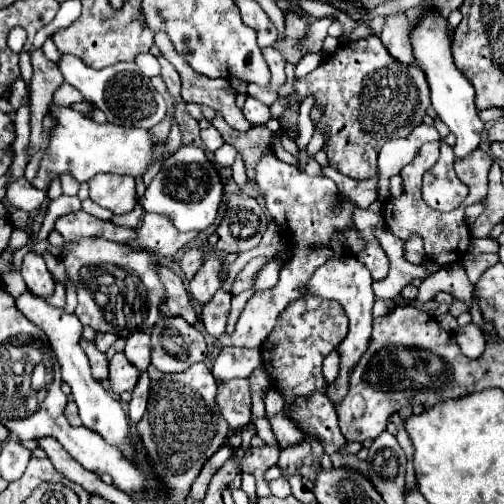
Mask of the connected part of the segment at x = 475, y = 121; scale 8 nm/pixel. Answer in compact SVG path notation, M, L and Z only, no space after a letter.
M427 12L427 16L423 16L423 20L419 22L419 28L415 28L415 32L411 34L411 46L413 46L415 62L427 74L427 82L431 88L431 104L433 104L437 116L457 136L457 142L453 146L455 160L463 160L473 150L479 148L485 124L479 118L479 112L475 108L475 102L473 102L475 92L469 84L469 80L455 68L453 54L451 54L451 40L447 36L447 22L443 20L443 16L435 16L435 12Z

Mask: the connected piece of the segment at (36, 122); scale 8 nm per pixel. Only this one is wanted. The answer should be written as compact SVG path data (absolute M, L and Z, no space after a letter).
M41 50L31 54L31 62L33 62L35 72L31 80L31 150L29 150L29 156L33 156L41 146L41 134L43 134L41 120L49 112L51 96L65 82L57 64L47 60Z

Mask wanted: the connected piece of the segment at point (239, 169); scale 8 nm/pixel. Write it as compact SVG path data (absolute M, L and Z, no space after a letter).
M237 154L235 164L231 166L231 170L233 170L234 181L237 183L239 188L242 189L247 180L247 176L245 176L245 166L243 166L243 160L239 160L239 154Z

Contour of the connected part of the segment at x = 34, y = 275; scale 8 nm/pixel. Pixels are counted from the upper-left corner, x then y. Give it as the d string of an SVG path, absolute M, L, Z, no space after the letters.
M27 252L23 258L23 264L21 264L21 276L23 276L27 288L31 292L35 292L37 296L49 298L53 294L53 278L45 266L43 256L39 256L35 252Z

